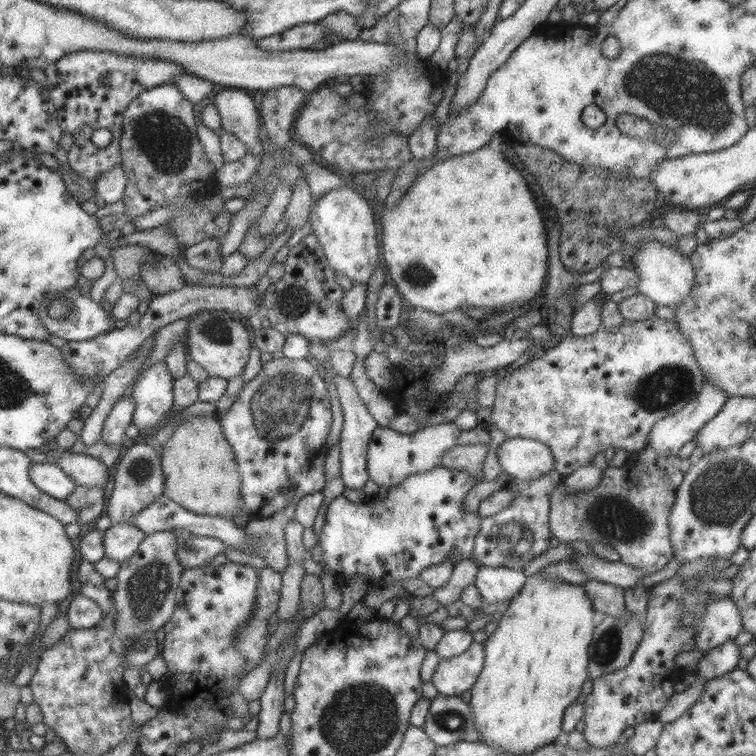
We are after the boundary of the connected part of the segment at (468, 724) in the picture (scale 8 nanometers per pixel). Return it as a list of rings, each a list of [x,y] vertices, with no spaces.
[[[438,694],[435,698],[430,699],[422,729],[425,731],[427,738],[432,740],[437,747],[447,746],[453,744],[453,742],[463,740],[465,742],[480,740],[472,725],[472,710],[468,702],[461,701],[459,695]]]

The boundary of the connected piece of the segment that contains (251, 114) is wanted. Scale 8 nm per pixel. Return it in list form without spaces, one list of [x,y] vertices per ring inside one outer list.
[[[224,88],[215,94],[212,105],[219,113],[220,129],[234,134],[246,146],[246,154],[263,154],[258,139],[261,120],[248,91]]]

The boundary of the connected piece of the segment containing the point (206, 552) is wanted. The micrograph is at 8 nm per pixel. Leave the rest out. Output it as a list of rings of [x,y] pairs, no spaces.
[[[172,528],[179,566],[183,569],[208,565],[214,556],[221,554],[226,548],[220,540],[195,536],[188,530]]]

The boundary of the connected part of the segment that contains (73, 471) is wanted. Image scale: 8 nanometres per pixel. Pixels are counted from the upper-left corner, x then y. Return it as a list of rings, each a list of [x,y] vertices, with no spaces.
[[[63,450],[54,463],[73,480],[76,486],[104,487],[104,484],[109,480],[107,467],[87,454]]]

